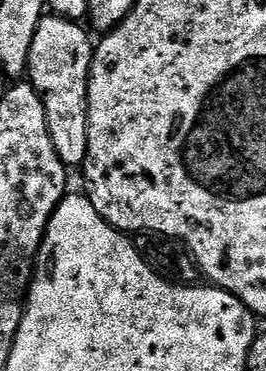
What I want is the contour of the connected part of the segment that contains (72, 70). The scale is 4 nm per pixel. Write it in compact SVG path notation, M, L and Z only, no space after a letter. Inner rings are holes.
M43 16L40 24L36 28L36 37L32 40L32 52L28 56L28 81L30 85L36 88L36 92L40 96L40 100L44 100L44 112L48 116L48 132L52 136L52 148L56 148L56 156L60 156L60 160L68 168L85 167L86 157L88 156L88 84L90 83L90 69L92 68L92 60L94 59L95 43L90 42L90 38L86 35L87 27L85 25L69 22L67 18L59 18L57 16Z

